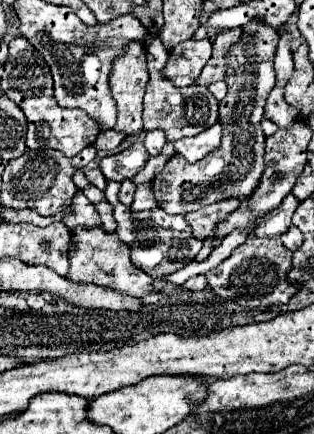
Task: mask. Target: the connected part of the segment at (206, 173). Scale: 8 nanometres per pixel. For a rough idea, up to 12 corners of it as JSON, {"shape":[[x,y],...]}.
{"shape":[[246,24],[228,54],[222,146],[174,154],[158,206],[188,214],[248,198],[264,172],[278,32]]}

